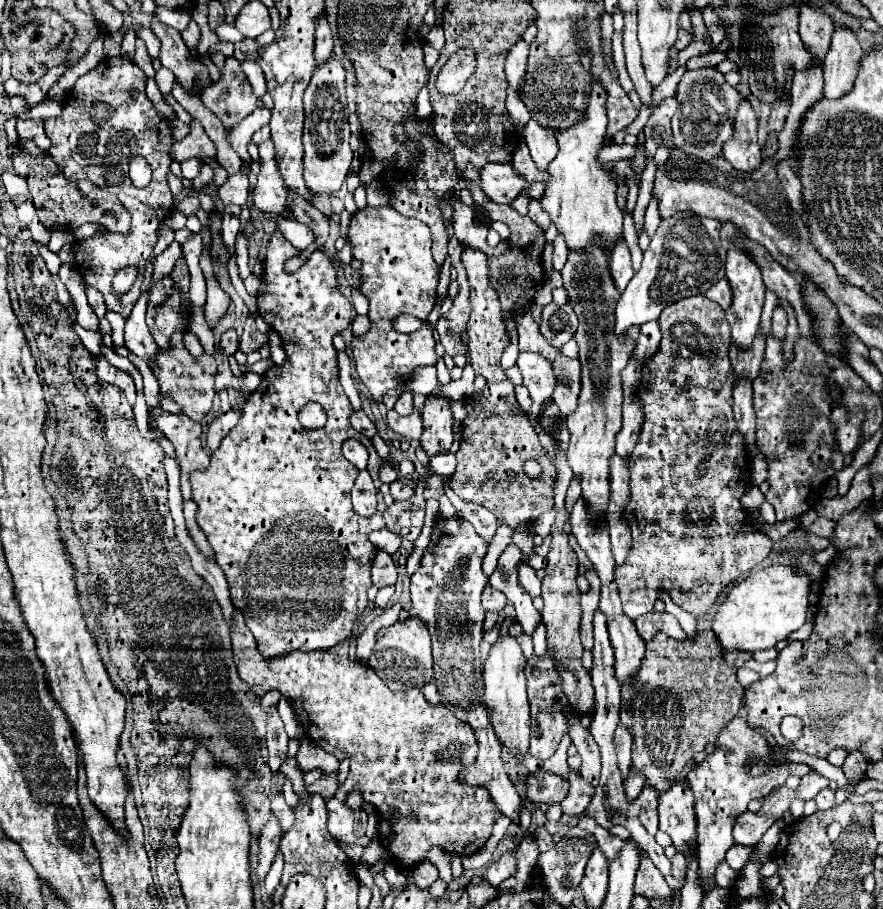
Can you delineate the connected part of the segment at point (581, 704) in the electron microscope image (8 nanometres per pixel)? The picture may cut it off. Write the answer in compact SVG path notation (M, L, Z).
M561 510L557 512L557 520L553 524L553 540L551 540L551 550L547 554L547 568L545 568L545 578L543 578L543 592L541 598L545 602L541 614L543 614L543 624L547 630L547 646L551 648L557 668L561 668L561 680L565 688L565 696L569 696L569 704L581 712L581 716L593 716L593 704L595 704L595 692L591 684L589 670L581 664L583 656L583 646L579 638L579 624L581 624L581 606L579 606L579 588L577 588L577 554L569 546L569 534L561 532L563 524L567 520L567 512Z

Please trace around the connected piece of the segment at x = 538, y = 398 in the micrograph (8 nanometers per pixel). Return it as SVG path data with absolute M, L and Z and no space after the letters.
M521 352L517 358L517 366L523 374L523 384L527 386L531 400L533 400L527 416L531 420L531 426L537 426L537 422L541 418L541 406L545 400L551 398L551 392L557 384L553 370L551 370L551 362L547 358L543 358L541 354Z

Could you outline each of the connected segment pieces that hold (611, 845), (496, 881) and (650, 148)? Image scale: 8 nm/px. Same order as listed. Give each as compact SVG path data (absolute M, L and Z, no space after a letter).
M583 816L583 818L579 820L579 826L585 828L587 832L591 832L591 834L597 838L599 848L603 850L603 854L607 856L607 860L613 860L613 856L617 856L617 852L621 850L621 844L625 844L625 840L621 840L619 836L611 834L611 832L605 830L605 828L601 828L601 826L599 826L595 820L591 820L589 816Z
M517 848L505 852L497 862L493 862L487 872L485 872L485 880L491 884L491 886L499 886L503 880L507 880L509 876L513 876L517 870Z
M667 98L667 102L663 102L661 106L653 108L653 114L645 126L645 138L649 138L645 142L645 148L649 154L655 154L655 150L659 146L673 146L671 144L671 118L677 110L677 100L675 98Z

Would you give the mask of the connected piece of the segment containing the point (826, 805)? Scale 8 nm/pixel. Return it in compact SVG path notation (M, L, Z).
M825 788L821 790L817 796L815 796L815 804L817 804L817 810L829 810L833 804L835 804L835 794L831 788Z

